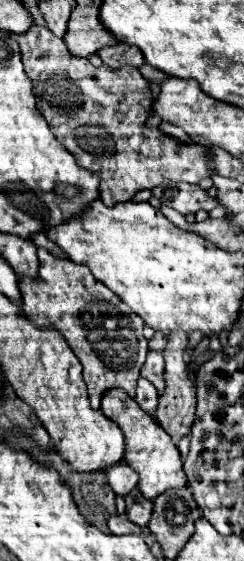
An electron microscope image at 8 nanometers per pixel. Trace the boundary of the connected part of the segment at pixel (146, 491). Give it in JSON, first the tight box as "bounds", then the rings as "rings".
{"bounds":[100,388,186,500],"rings":[[[112,388],[112,390],[104,392],[100,410],[104,412],[104,416],[114,420],[120,426],[120,430],[124,432],[124,442],[126,442],[124,460],[130,468],[134,468],[138,472],[138,476],[140,476],[138,490],[148,500],[156,498],[156,494],[166,492],[168,488],[182,488],[186,484],[186,474],[182,470],[180,452],[178,452],[174,440],[164,432],[164,428],[160,428],[154,422],[152,416],[148,416],[142,408],[138,408],[138,402],[134,398],[124,394],[120,388]]]}

